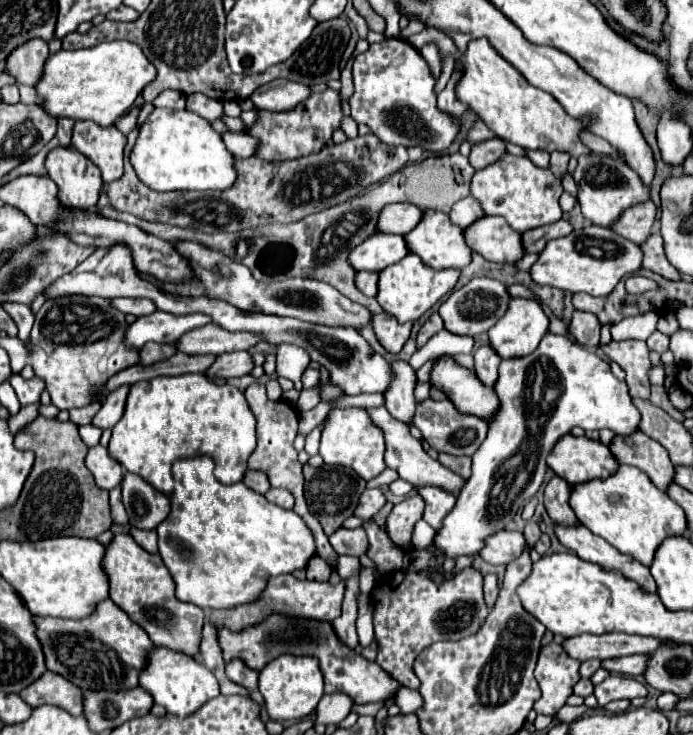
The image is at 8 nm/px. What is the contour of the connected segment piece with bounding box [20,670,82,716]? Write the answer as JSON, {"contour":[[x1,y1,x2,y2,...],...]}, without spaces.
{"contour":[[50,670,34,680,34,684,24,688,20,692,20,698,32,708,38,708,42,704,54,704,74,716,82,714,82,690]]}

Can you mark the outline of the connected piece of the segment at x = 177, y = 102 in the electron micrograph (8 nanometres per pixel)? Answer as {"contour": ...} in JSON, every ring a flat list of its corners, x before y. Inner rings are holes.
{"contour":[[164,90,156,100,152,102,155,107,164,107,175,110,183,110,186,108,186,98,180,92,174,90]]}

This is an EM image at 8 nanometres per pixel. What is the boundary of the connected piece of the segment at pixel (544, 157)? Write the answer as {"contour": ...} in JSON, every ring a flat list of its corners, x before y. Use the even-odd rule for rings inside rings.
{"contour":[[526,150,527,157,538,167,549,166,550,154,544,150]]}

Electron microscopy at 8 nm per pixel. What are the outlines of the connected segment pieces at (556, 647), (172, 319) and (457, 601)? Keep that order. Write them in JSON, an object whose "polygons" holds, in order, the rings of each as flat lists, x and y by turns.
{"polygons":[[[550,642,540,648,534,676,542,690,534,710,538,714,554,716,572,694,574,684,580,680,580,662,566,656,560,644]],[[154,312,152,316,142,316,134,324,130,324,126,332,126,344,142,348,146,342,178,342,184,332,210,324,210,316,194,312,194,314,170,314,170,312]],[[474,568,462,570,452,580,440,586,428,580,424,572,394,572,392,578,380,578,372,590,374,598,374,630,378,640,376,662,402,686,418,688,412,664,416,656,438,640,462,640,480,630,488,616,488,606,482,596,482,574]]]}

